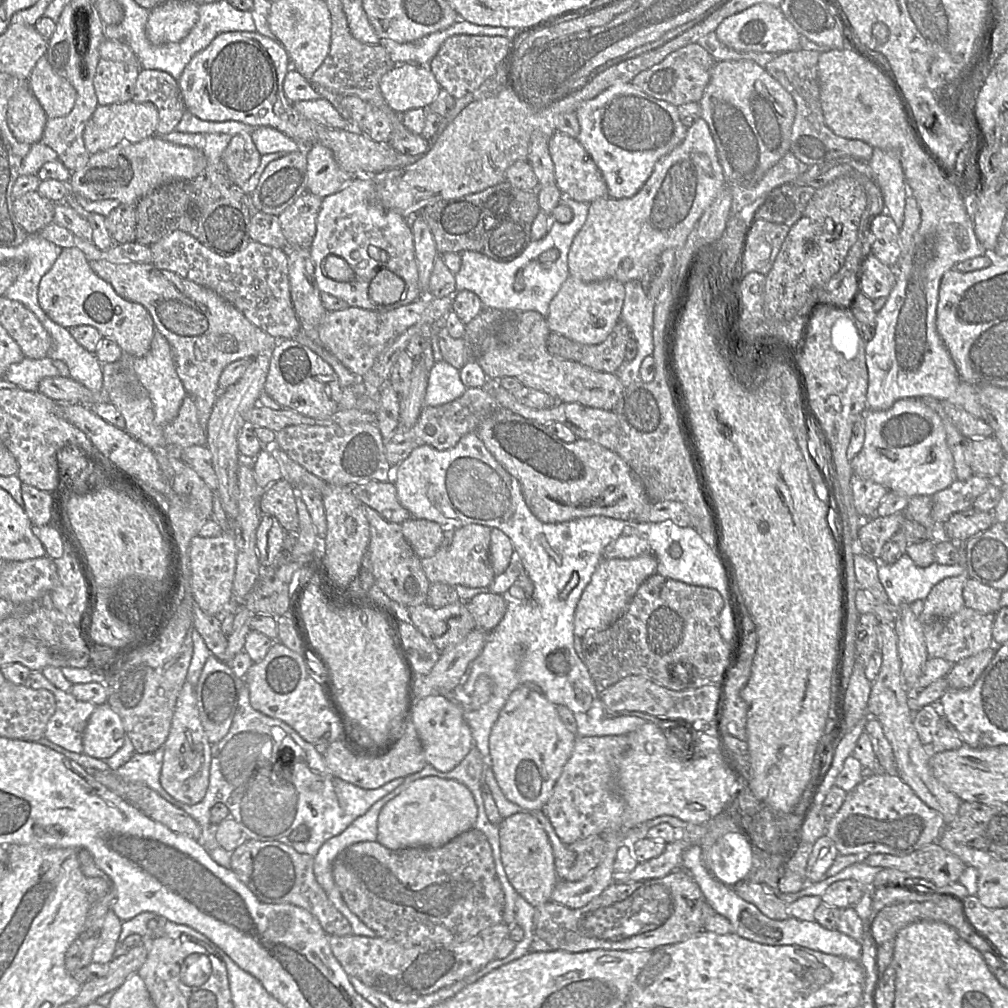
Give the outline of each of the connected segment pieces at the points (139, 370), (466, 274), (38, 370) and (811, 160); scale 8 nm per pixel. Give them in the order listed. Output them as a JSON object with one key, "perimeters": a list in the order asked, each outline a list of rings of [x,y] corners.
{"perimeters":[[[[155,330],[149,351],[133,359],[133,368],[152,402],[154,422],[163,428],[177,416],[183,399],[188,395],[176,372],[169,342],[161,333]]],[[[561,194],[560,204],[568,206],[573,213],[569,223],[551,221],[547,234],[540,240],[531,241],[525,250],[508,262],[497,262],[474,251],[462,251],[461,267],[455,274],[455,291],[469,290],[481,300],[484,308],[502,311],[536,311],[547,317],[549,306],[563,283],[570,277],[568,253],[572,242],[585,224],[589,204],[578,202]]],[[[45,357],[41,359],[24,358],[21,362],[12,364],[1,378],[13,383],[19,389],[38,392],[39,382],[43,378],[57,376],[59,373],[53,366],[53,360]]],[[[807,49],[784,52],[777,54],[765,66],[765,70],[789,92],[795,102],[796,113],[791,128],[789,151],[808,166],[842,157],[869,162],[873,154],[872,146],[858,139],[837,136],[824,121],[818,80],[819,55],[818,51]]]]}

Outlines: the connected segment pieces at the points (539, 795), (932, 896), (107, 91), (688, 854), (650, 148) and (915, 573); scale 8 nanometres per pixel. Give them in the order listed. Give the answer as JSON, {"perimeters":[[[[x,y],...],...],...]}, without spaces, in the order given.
{"perimeters":[[[[519,685],[508,697],[489,736],[489,766],[504,796],[523,811],[543,810],[576,737],[561,721],[555,704],[533,685]]],[[[888,885],[873,889],[873,900],[871,905],[871,915],[866,921],[866,931],[869,931],[876,943],[876,960],[878,962],[879,971],[881,974],[892,964],[894,955],[895,940],[898,932],[911,923],[918,921],[934,921],[942,922],[953,927],[959,936],[967,941],[972,947],[983,952],[991,952],[997,955],[996,951],[988,941],[985,935],[980,934],[975,930],[971,923],[967,920],[964,914],[963,901],[956,898],[953,894],[940,894],[928,889],[915,889],[911,887],[902,887]]],[[[100,58],[93,85],[99,105],[132,100],[141,67]]],[[[692,845],[683,853],[682,868],[697,882],[708,904],[719,914],[727,918],[733,926],[733,933],[748,940],[765,945],[800,945],[826,954],[841,956],[860,961],[862,955],[861,944],[838,930],[830,930],[821,926],[817,921],[810,922],[789,917],[786,920],[775,920],[767,917],[761,910],[743,900],[732,887],[717,880],[707,870],[701,847]]],[[[631,83],[611,86],[595,98],[581,103],[575,114],[580,125],[577,141],[600,170],[607,185],[608,197],[612,199],[634,196],[650,177],[656,162],[682,143],[688,129],[680,119],[678,106],[655,99]]],[[[905,553],[893,564],[879,563],[878,575],[889,602],[899,608],[917,600],[925,600],[934,586],[941,581],[966,574],[966,567],[959,564],[940,565],[935,562],[920,568]]]]}

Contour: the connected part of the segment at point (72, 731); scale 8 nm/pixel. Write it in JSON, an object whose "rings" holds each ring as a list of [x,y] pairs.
{"rings":[[[32,672],[24,685],[33,689],[44,689],[54,695],[56,708],[54,714],[47,723],[44,738],[52,743],[66,749],[67,751],[82,753],[83,752],[83,732],[87,722],[95,710],[96,705],[77,700],[70,691],[63,691],[55,687],[42,672]]]}

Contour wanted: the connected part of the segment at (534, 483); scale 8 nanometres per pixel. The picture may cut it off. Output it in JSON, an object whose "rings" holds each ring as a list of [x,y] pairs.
{"rings":[[[499,408],[476,429],[495,460],[520,484],[530,511],[544,523],[606,516],[642,521],[651,500],[633,470],[614,451],[590,440],[566,443],[544,425]]]}

